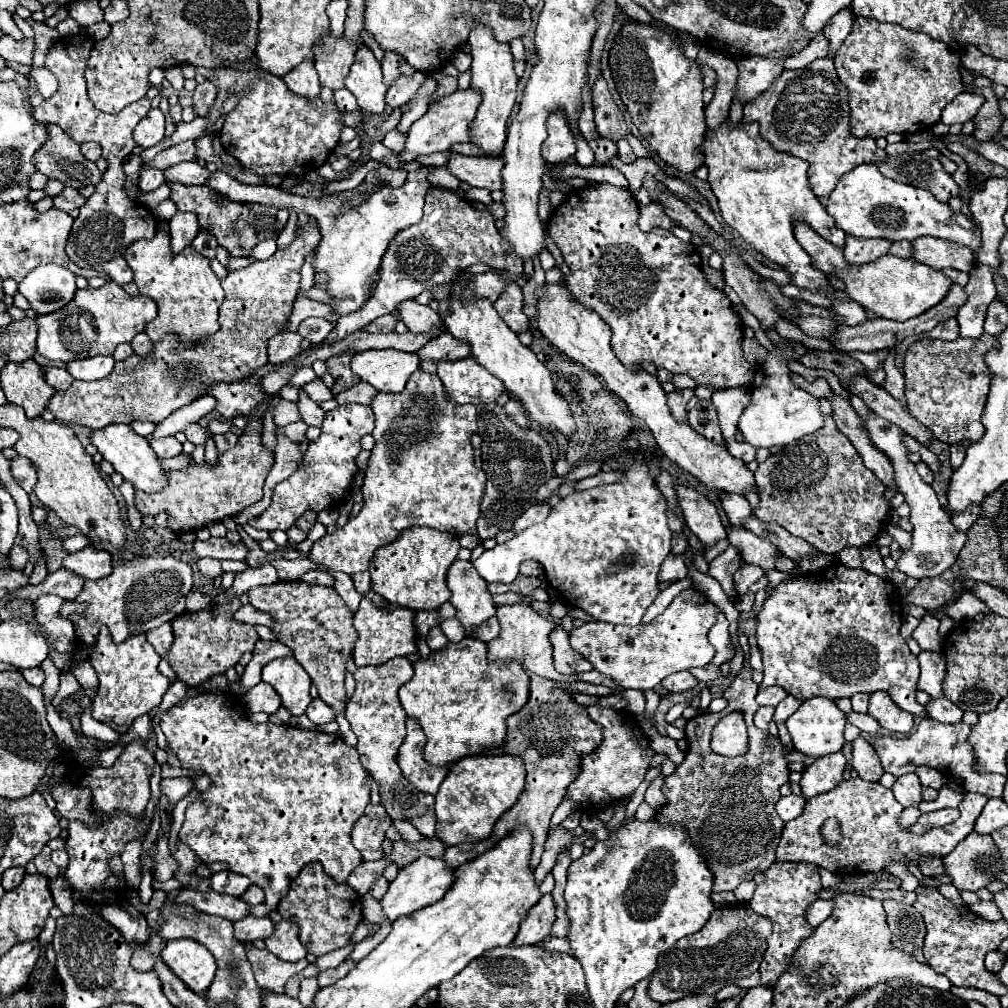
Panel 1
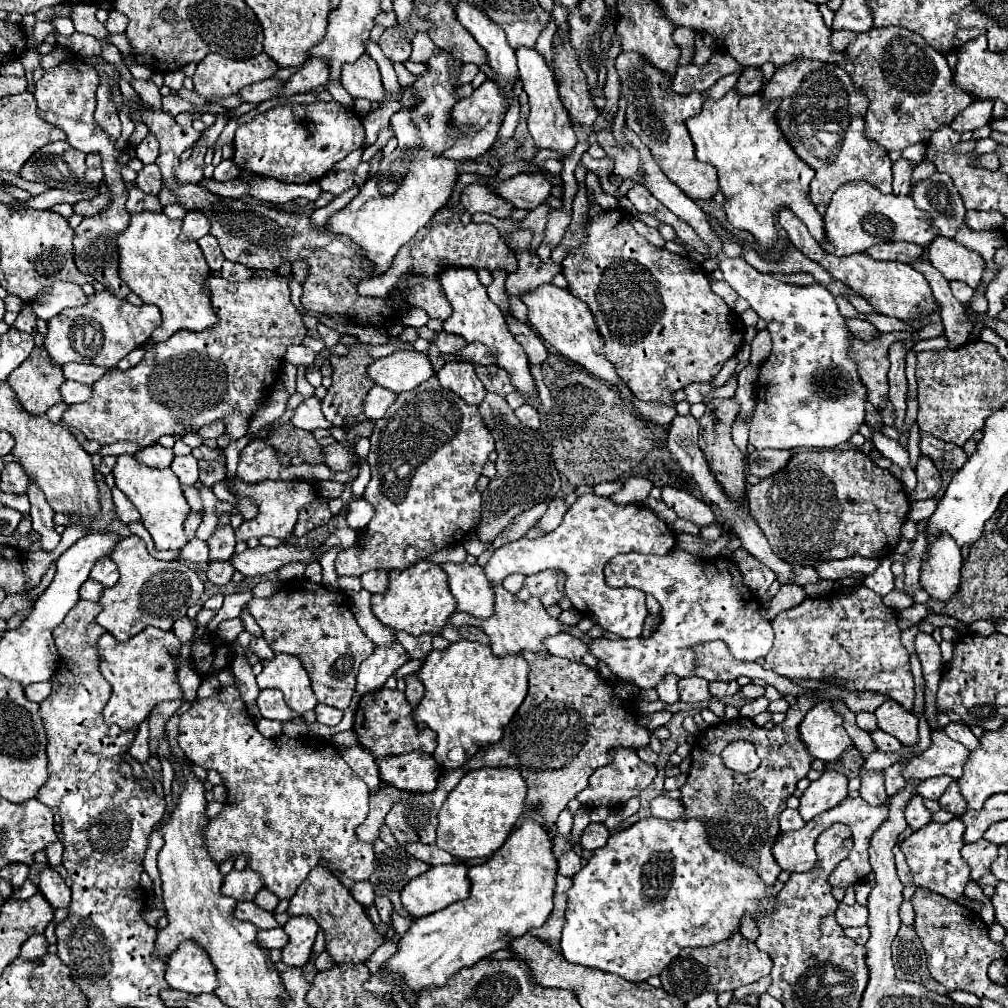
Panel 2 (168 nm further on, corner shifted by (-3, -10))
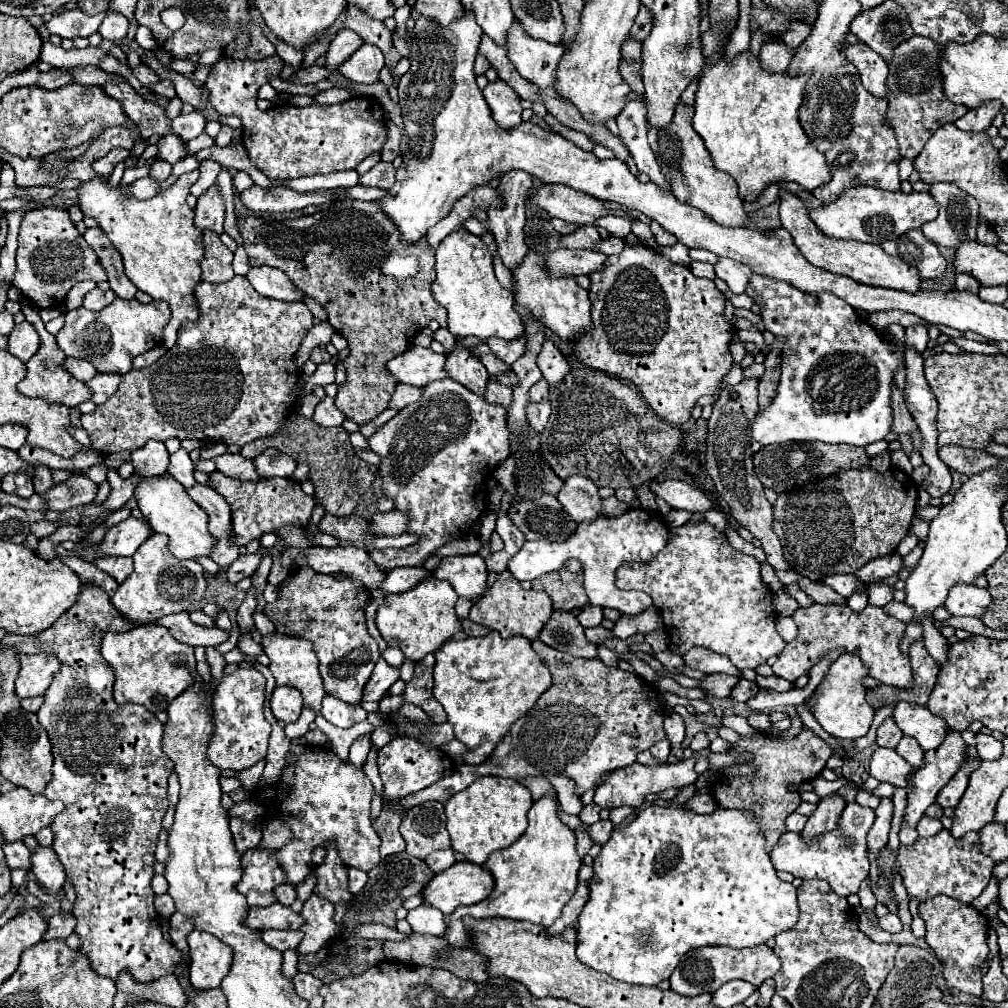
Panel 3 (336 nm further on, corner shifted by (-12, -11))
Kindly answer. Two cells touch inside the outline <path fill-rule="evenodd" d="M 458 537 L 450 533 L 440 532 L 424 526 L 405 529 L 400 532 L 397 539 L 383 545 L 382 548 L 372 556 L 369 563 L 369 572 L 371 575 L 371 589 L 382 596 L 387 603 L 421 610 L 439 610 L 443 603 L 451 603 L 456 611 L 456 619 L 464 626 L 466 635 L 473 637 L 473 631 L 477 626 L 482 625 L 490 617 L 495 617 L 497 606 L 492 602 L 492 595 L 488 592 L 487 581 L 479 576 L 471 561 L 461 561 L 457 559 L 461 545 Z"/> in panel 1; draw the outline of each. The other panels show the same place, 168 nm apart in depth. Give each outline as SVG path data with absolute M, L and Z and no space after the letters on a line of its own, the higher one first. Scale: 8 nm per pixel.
M424 526L405 529L397 539L383 545L369 563L371 589L387 603L421 610L439 610L451 597L447 587L448 569L456 561L461 545L458 537Z
M454 561L448 569L447 587L451 591L449 603L468 637L473 637L477 626L496 616L497 606L492 602L487 581L479 576L471 561Z

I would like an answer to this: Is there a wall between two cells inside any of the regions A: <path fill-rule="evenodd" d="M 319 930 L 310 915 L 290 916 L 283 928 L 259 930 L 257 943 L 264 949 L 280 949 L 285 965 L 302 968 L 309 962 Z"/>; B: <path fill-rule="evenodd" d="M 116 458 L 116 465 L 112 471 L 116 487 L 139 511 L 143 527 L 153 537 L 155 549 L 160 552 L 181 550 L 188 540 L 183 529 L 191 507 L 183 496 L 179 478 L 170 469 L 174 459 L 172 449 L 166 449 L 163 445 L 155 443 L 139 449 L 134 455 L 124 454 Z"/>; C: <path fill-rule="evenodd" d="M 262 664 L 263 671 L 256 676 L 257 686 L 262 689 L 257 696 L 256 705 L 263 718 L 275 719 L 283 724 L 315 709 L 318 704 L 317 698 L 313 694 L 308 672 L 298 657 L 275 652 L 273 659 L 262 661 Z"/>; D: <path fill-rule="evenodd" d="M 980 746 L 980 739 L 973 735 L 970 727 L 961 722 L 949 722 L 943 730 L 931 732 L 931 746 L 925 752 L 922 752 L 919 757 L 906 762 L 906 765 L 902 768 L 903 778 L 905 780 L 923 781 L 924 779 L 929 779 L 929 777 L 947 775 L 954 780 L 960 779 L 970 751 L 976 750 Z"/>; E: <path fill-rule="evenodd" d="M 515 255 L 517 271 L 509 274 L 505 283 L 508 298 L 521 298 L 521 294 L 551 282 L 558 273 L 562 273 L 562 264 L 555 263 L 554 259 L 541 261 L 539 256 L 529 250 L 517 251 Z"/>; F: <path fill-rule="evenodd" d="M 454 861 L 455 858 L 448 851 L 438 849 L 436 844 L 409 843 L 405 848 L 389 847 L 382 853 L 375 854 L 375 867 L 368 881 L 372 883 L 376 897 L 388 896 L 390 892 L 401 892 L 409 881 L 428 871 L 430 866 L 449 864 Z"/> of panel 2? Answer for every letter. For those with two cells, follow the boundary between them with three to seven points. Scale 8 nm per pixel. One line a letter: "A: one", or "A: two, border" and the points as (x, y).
A: two, border (283, 928), (288, 940), (282, 949)
B: two, border (132, 455), (140, 464), (146, 466), (155, 468), (169, 467)
C: two, border (262, 690), (268, 687), (278, 689), (286, 704), (297, 715)
D: two, border (943, 729), (951, 738), (970, 750)
E: one
F: two, border (403, 848), (416, 858), (429, 866)

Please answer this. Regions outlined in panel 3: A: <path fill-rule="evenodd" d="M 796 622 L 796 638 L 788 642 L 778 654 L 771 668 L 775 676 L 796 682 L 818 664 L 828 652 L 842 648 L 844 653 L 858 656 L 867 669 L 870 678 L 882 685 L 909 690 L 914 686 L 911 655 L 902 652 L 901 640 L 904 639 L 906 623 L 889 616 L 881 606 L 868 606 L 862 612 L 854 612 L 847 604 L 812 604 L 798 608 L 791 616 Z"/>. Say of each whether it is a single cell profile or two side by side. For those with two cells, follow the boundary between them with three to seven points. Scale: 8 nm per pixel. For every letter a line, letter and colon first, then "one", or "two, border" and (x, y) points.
A: one

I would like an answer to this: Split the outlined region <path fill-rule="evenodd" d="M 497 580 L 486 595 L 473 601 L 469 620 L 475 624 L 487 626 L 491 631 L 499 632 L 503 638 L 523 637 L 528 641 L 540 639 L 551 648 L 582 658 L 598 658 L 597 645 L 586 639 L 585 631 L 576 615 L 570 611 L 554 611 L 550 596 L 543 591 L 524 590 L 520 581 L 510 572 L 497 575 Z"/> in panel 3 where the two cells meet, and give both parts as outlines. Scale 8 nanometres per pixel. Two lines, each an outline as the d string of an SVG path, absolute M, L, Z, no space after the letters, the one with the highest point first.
M508 571L501 572L497 578L492 588L487 590L486 595L473 601L469 620L475 624L487 626L491 631L499 632L503 638L523 637L528 641L538 640L540 632L555 612L550 596L543 591L524 590L520 581L511 576Z
M555 611L540 632L540 641L551 648L582 658L598 658L597 645L586 639L585 628L570 611Z

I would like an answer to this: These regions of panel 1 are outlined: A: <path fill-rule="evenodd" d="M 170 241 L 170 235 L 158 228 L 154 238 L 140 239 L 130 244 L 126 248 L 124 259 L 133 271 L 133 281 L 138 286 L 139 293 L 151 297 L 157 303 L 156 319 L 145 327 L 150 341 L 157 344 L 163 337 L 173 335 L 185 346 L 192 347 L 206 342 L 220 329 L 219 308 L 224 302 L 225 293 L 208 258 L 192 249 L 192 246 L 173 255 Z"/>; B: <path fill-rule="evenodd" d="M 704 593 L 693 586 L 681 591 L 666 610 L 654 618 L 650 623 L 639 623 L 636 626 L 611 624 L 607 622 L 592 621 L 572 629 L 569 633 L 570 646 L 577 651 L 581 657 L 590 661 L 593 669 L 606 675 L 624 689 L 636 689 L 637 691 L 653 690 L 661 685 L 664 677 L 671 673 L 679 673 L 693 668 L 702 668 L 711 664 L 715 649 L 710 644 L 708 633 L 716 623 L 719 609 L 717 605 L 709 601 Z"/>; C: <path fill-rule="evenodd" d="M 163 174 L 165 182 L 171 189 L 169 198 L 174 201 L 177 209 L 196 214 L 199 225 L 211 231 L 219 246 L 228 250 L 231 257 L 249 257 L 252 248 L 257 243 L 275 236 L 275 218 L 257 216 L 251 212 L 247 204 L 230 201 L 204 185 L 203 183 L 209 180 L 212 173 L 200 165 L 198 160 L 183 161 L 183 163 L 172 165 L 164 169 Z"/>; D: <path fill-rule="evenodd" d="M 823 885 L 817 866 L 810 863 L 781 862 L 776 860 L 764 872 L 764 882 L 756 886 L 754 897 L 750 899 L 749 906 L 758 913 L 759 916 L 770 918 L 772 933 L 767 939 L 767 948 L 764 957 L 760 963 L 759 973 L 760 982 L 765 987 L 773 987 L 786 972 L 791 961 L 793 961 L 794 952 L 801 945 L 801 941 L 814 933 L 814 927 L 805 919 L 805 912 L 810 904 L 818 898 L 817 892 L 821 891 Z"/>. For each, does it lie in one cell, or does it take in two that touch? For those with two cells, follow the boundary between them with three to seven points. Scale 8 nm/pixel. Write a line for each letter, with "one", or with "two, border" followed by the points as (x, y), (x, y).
A: one
B: one
C: two, border (169, 184), (171, 182), (189, 185), (202, 184)
D: one

